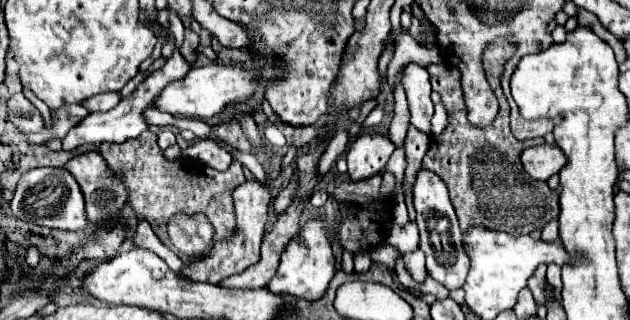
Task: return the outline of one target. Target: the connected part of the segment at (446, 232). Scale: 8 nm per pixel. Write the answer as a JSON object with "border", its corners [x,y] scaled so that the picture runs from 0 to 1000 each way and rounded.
{"border":[[[676,528],[663,541],[663,559],[657,572],[657,653],[660,653],[660,703],[667,722],[663,766],[676,791],[679,859],[695,884],[702,884],[705,897],[714,897],[714,903],[733,897],[746,847],[746,809],[737,784],[727,678],[721,666],[705,566],[698,566],[698,553],[692,553],[689,541],[679,541]]]}

